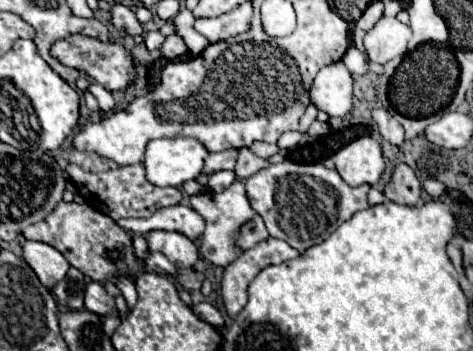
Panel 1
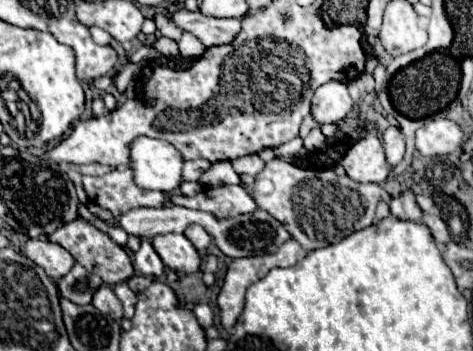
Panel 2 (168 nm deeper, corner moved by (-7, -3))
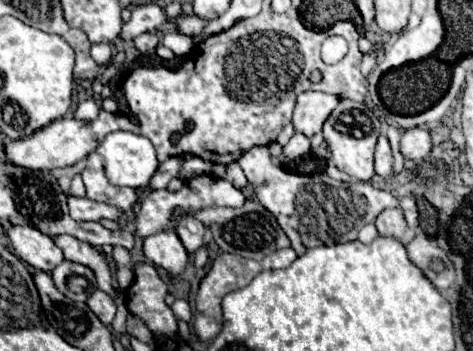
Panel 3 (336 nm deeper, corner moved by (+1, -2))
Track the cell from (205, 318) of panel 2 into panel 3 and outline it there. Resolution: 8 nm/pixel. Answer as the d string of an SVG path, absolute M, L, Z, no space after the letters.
M182 299L174 301L172 311L174 311L174 315L176 315L178 319L182 319L182 321L190 321L190 319L192 319L192 309L190 309L188 301L182 301Z

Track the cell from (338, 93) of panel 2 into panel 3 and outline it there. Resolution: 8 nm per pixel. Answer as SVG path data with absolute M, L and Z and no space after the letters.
M322 91L300 93L296 101L294 117L292 117L296 131L308 137L312 137L314 133L320 133L324 121L328 119L328 115L334 111L338 103L340 99L330 93L322 93Z

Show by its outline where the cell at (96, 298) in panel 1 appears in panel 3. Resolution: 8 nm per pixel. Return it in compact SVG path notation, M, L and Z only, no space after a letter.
M96 289L96 291L88 297L86 303L88 303L88 307L98 315L98 319L100 319L102 323L106 323L106 325L112 323L114 315L116 315L116 305L114 305L114 301L112 301L112 297L110 297L108 293Z

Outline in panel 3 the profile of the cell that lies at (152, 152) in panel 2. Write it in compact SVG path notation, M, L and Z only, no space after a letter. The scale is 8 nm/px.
M116 131L116 133L108 135L104 139L104 143L100 143L96 153L100 153L104 157L104 169L106 169L106 175L112 185L148 189L150 179L154 177L154 173L160 165L152 141L148 137L142 137L142 135L136 135L130 131Z

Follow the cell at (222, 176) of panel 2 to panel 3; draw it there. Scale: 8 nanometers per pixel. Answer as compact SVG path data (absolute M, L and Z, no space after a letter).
M188 155L182 163L182 169L180 169L180 179L182 181L190 181L192 177L196 175L212 175L212 163L208 161L202 161L200 157L192 157Z

